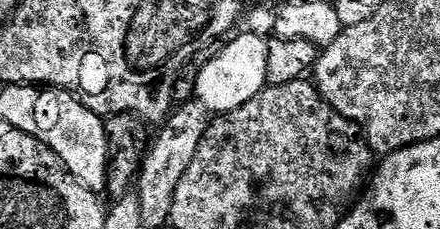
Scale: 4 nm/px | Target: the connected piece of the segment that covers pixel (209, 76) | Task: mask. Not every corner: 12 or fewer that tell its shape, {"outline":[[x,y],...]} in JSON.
{"outline":[[243,33],[201,69],[195,97],[230,113],[268,81],[268,40]]}

